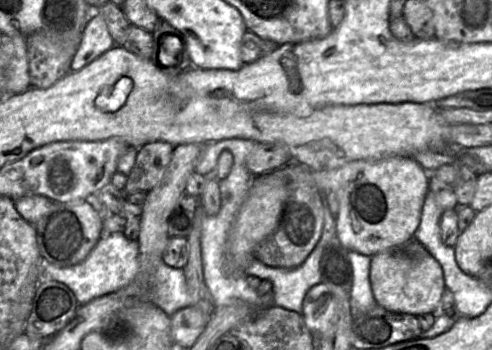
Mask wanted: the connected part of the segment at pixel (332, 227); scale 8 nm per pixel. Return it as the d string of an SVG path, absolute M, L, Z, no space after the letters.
M323 196L324 205L324 227L322 236L311 252L309 257L300 266L287 269L287 268L275 268L263 264L259 260L253 260L245 270L246 275L253 275L259 277L261 280L270 280L273 284L272 295L274 306L279 306L287 310L295 311L302 314L303 301L307 292L315 285L322 282L321 271L320 271L320 261L323 251L326 245L331 241L331 239L337 236L337 216L333 215L329 209L327 199Z

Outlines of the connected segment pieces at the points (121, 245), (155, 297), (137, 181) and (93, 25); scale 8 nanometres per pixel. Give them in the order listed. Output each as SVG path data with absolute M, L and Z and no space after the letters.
M123 232L105 234L88 257L81 263L70 267L57 267L42 260L44 277L65 284L74 293L79 305L89 303L95 298L116 292L129 285L139 272L139 245L137 240L129 240Z
M161 260L154 275L151 302L169 316L192 306L184 269L170 267Z
M150 142L137 149L137 157L124 187L126 193L148 192L162 179L173 156L174 146L168 142Z
M93 11L85 27L80 46L73 58L71 71L80 71L115 44L103 17Z

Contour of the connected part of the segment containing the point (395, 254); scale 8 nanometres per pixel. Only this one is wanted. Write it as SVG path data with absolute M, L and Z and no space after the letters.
M415 239L372 256L370 281L377 305L394 313L415 316L437 312L446 289L441 265Z

